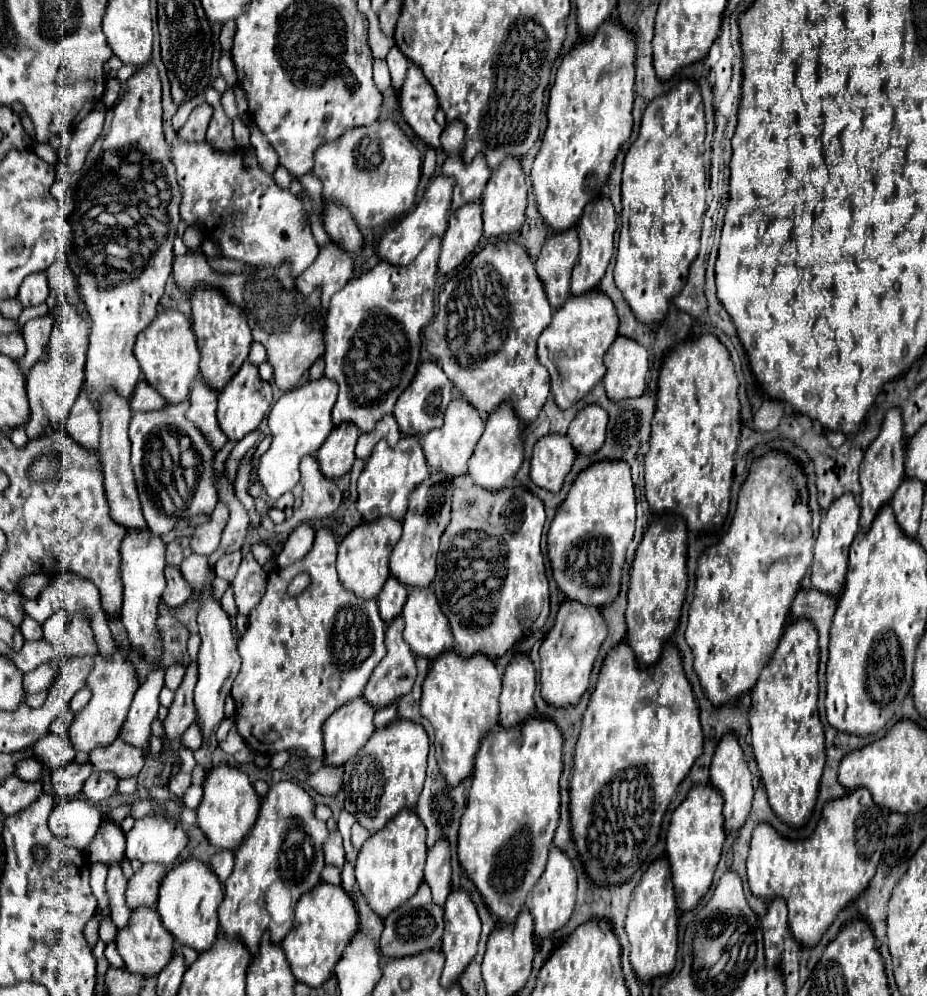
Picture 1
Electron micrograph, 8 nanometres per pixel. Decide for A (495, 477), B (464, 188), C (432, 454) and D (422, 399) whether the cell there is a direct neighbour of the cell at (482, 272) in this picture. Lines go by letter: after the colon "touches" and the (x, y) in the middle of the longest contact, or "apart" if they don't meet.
A: touches (512, 409)
B: apart
C: touches (471, 405)
D: touches (445, 373)

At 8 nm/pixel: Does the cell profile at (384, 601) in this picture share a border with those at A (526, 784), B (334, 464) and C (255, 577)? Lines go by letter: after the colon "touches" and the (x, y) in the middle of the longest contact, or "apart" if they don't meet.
A: apart
B: apart
C: apart

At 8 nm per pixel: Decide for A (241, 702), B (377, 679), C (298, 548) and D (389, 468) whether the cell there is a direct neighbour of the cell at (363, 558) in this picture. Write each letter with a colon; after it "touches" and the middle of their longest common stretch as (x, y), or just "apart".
A: touches (341, 581)
B: apart
C: apart
D: touches (383, 515)

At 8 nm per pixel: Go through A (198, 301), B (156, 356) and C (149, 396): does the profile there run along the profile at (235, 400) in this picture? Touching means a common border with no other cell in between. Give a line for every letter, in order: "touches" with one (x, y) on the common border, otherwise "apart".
A: touches (231, 376)
B: apart
C: apart

